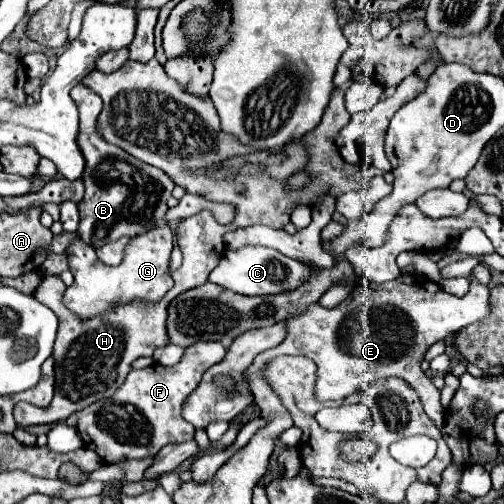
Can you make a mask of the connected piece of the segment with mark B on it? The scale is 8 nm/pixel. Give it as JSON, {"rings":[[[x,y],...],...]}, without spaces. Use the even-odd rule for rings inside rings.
{"rings":[[[76,102],[80,112],[80,134],[78,146],[84,156],[84,172],[82,180],[86,186],[84,200],[78,204],[80,210],[80,226],[74,233],[54,235],[52,239],[52,252],[64,254],[66,248],[72,244],[74,238],[84,240],[92,248],[100,248],[108,242],[120,238],[136,238],[158,224],[164,222],[166,216],[166,202],[172,196],[174,180],[156,166],[144,164],[118,146],[108,144],[96,132],[96,118],[102,110],[102,102]],[[132,212],[132,216],[128,214]]]}

